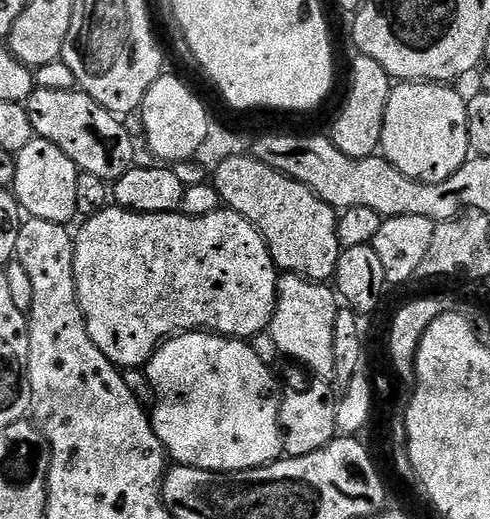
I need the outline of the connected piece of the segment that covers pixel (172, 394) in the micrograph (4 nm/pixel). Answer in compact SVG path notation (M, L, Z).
M202 329L172 335L155 348L145 370L155 394L151 424L164 451L178 466L248 471L283 455L283 430L279 428L281 391L275 388L272 368L253 353L250 342Z

